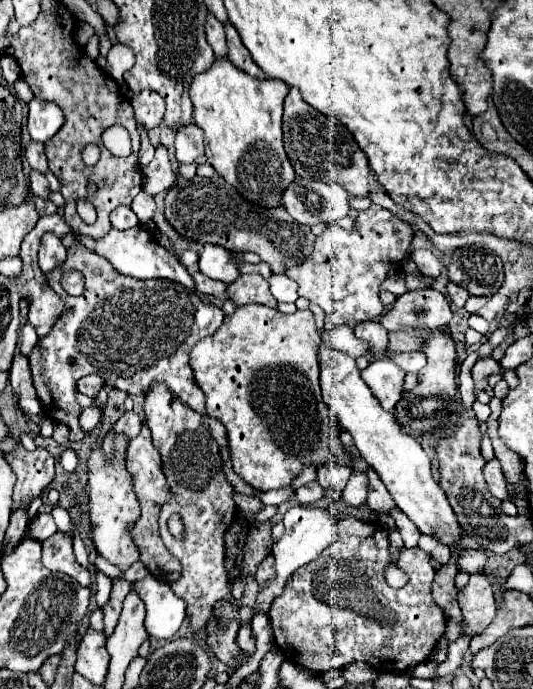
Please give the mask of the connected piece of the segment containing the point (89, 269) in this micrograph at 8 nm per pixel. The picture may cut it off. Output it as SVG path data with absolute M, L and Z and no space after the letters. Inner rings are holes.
M82 243L72 245L68 249L68 259L60 267L56 267L52 273L48 273L46 277L48 277L50 287L62 297L62 301L70 307L70 311L64 313L56 321L52 331L36 343L28 361L32 367L34 387L38 391L38 399L44 407L44 413L50 419L66 423L70 427L70 441L80 441L86 435L78 425L80 405L76 403L74 395L76 395L76 381L90 373L100 375L108 387L120 389L120 391L128 393L130 397L144 395L144 393L148 393L148 389L152 389L152 385L164 383L164 385L168 385L172 395L178 397L178 401L188 405L192 411L204 415L206 401L204 401L202 389L196 385L196 379L194 379L194 373L190 367L190 351L198 341L202 341L218 331L218 327L224 321L222 309L202 303L196 293L188 291L186 287L182 287L174 281L164 281L164 279L138 281L132 277L124 277L124 275L116 273L116 269L110 265L110 261L88 251ZM68 269L78 269L84 273L86 291L80 297L68 295L60 285L60 277Z

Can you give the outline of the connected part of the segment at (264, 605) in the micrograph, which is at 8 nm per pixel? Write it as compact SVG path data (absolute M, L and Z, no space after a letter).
M292 507L288 509L288 513L284 515L284 535L278 543L274 543L272 547L272 557L274 557L274 569L276 569L276 581L268 581L264 589L260 589L258 593L258 609L268 613L272 601L282 593L288 577L302 565L314 561L316 557L320 557L320 553L338 537L338 517L334 517L328 509L322 507Z

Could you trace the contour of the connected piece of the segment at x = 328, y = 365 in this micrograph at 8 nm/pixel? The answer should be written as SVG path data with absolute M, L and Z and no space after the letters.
M322 341L320 345L320 371L324 401L336 413L340 427L354 437L356 449L366 459L366 463L380 475L396 505L410 517L410 521L414 521L414 525L422 533L436 535L446 545L452 545L460 537L460 525L446 499L446 493L432 479L430 459L420 443L410 433L404 433L398 427L392 413L380 407L374 393L362 381L356 361L336 351L326 341Z

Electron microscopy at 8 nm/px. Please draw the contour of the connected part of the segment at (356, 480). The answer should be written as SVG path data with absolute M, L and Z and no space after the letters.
M354 471L346 489L342 491L342 501L350 507L360 507L368 499L368 477L364 471Z

